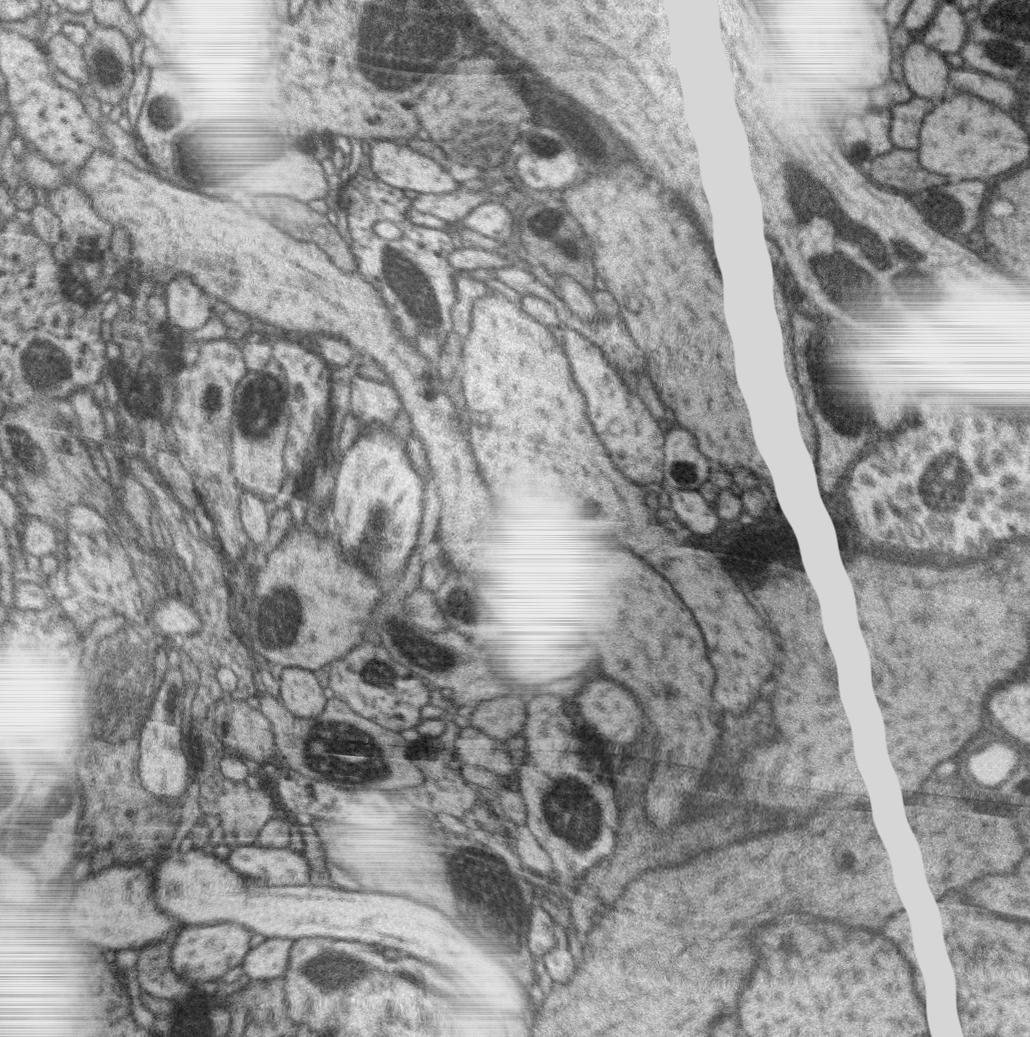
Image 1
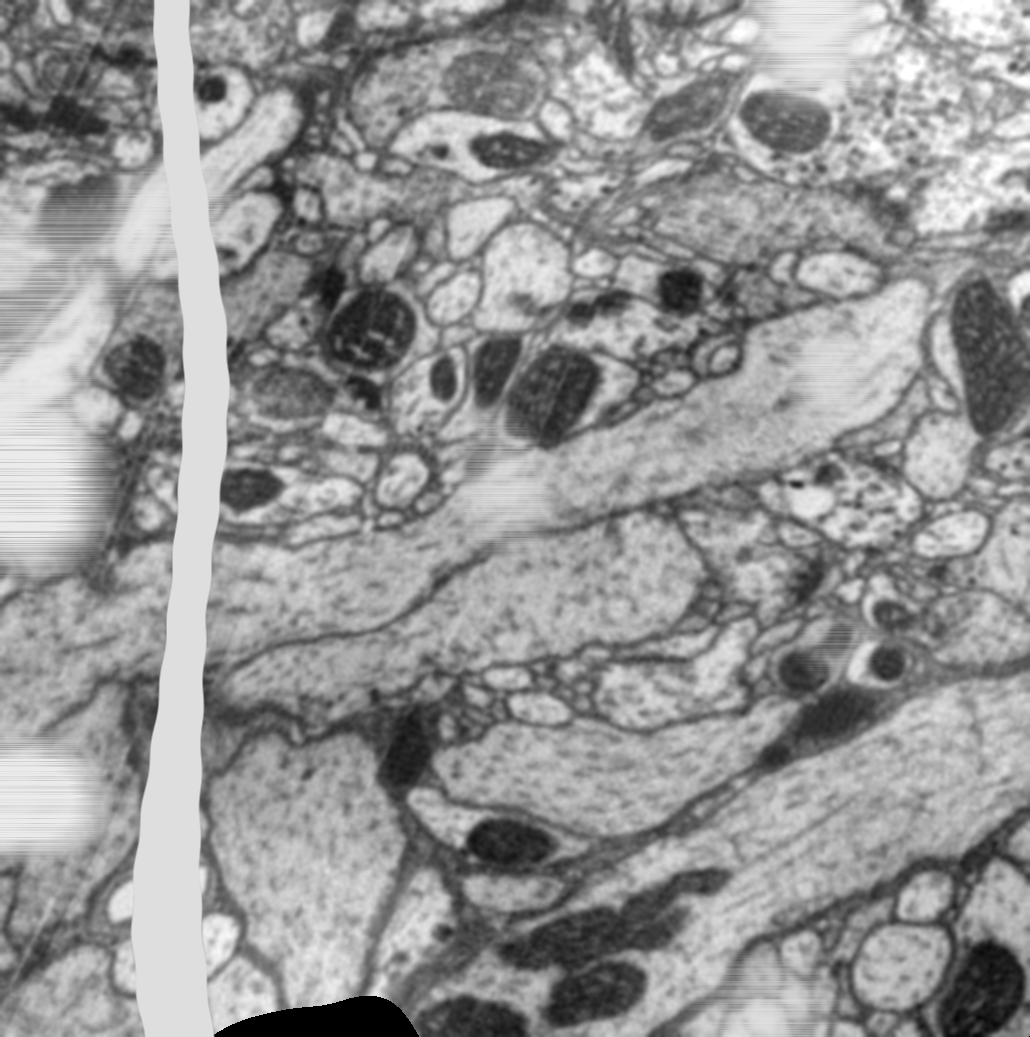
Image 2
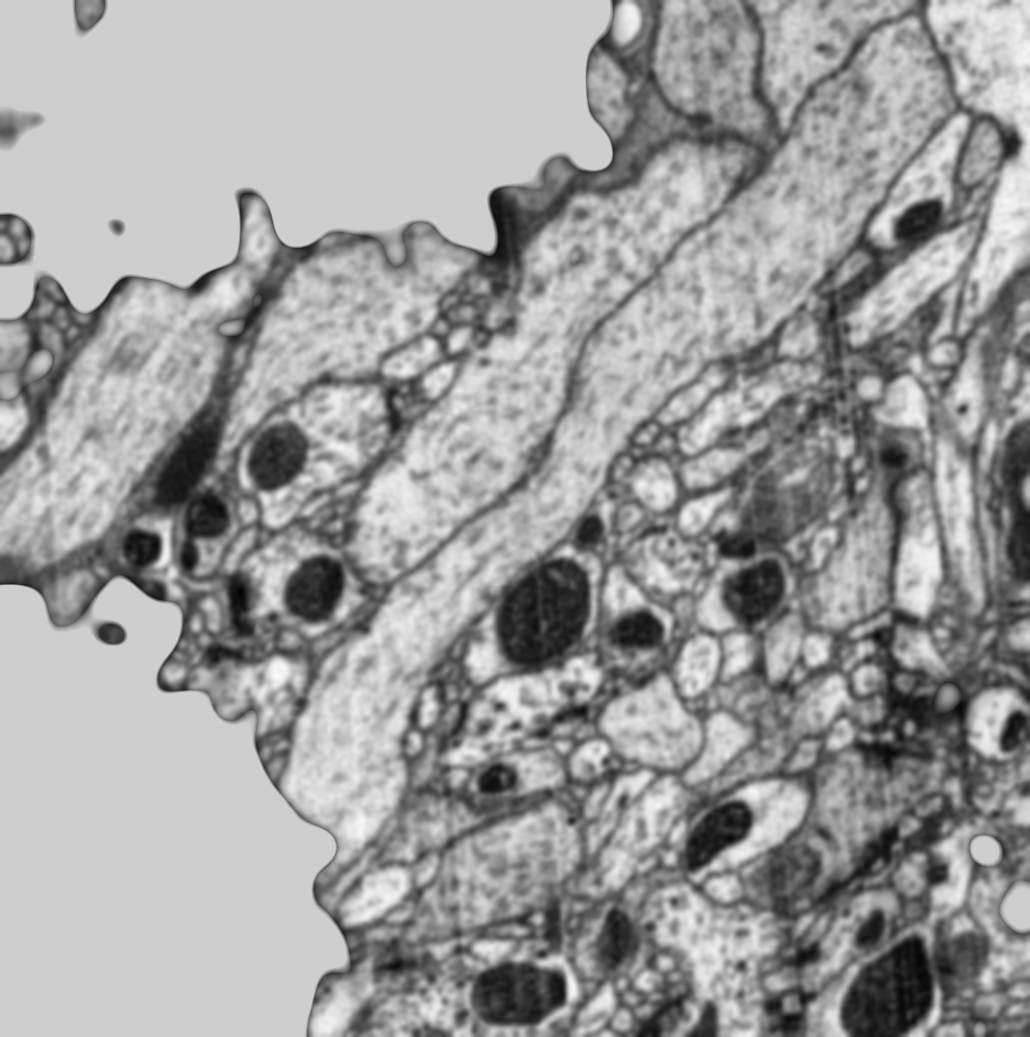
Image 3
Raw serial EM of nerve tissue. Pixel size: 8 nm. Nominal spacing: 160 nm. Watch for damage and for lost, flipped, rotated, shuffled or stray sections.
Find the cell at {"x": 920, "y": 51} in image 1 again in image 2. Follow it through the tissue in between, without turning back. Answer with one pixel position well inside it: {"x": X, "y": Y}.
{"x": 846, "y": 1036}

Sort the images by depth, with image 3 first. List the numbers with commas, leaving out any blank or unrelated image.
3, 2, 1

